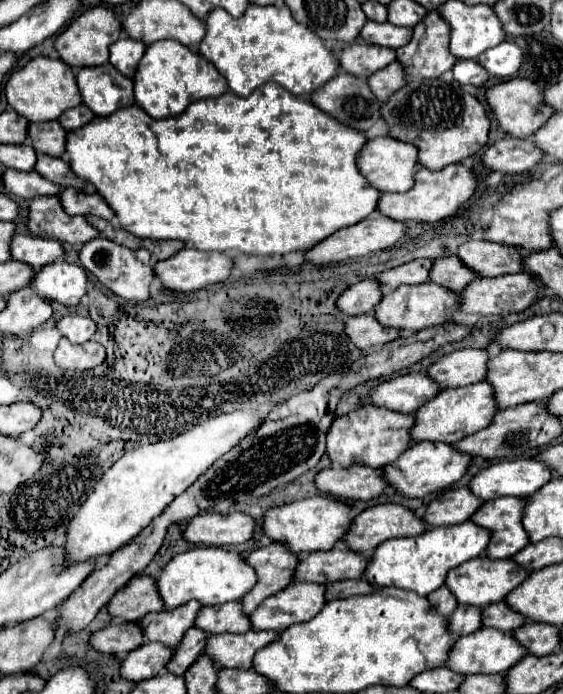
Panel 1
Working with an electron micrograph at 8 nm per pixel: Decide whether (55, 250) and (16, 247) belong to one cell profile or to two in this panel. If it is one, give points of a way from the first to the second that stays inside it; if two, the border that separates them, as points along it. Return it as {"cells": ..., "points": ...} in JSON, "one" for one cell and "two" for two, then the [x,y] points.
{"cells":"one","points":[[35,245]]}

